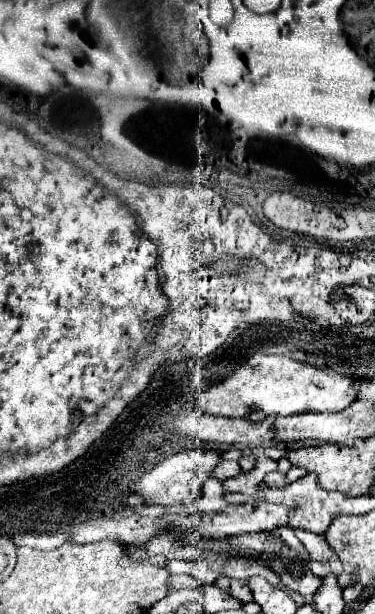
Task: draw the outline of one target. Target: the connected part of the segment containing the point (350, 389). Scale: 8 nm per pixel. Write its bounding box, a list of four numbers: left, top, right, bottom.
[198,353,356,417]

